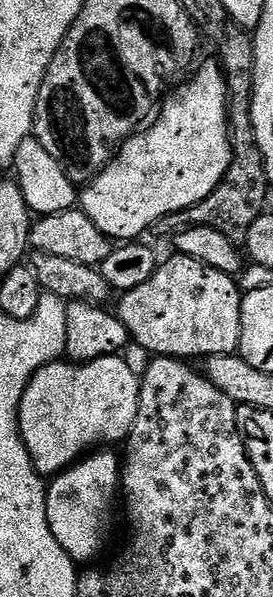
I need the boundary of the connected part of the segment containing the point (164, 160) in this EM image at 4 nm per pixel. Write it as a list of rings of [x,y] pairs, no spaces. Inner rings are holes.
[[[210,61],[211,62],[205,63],[203,67],[200,65],[198,69],[190,75],[189,80],[184,81],[174,92],[168,93],[165,101],[162,103],[161,109],[158,111],[158,114],[160,113],[159,119],[157,119],[157,114],[154,121],[150,123],[150,125],[152,124],[151,127],[148,125],[146,128],[140,129],[138,132],[132,134],[131,137],[120,146],[119,151],[115,153],[115,157],[112,158],[111,163],[109,163],[109,165],[91,182],[86,183],[86,185],[82,187],[77,202],[83,214],[89,216],[89,220],[101,230],[103,235],[114,240],[116,243],[130,244],[136,240],[142,239],[144,237],[142,234],[145,233],[146,230],[148,233],[148,231],[157,224],[157,220],[167,218],[170,214],[179,214],[182,210],[188,210],[190,206],[196,206],[197,203],[201,200],[205,200],[214,192],[217,188],[217,184],[221,184],[221,180],[227,174],[227,169],[231,163],[231,132],[227,121],[227,85],[225,84],[223,70],[220,68],[218,61]]]

